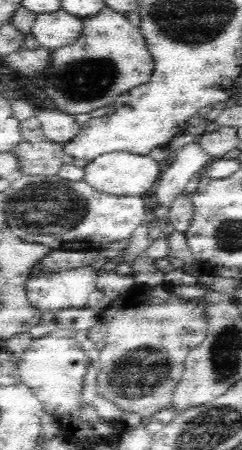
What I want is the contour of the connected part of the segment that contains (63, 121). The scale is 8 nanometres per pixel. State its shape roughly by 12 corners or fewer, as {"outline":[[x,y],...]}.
{"outline":[[43,109],[36,117],[44,136],[69,143],[82,128],[73,116]]}

